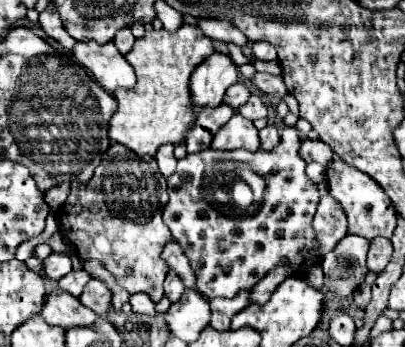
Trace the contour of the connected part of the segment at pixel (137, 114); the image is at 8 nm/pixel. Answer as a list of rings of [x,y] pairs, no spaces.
[[[184,24],[176,32],[148,30],[146,36],[138,38],[130,54],[126,54],[126,60],[134,68],[138,82],[130,90],[114,90],[112,94],[118,102],[118,108],[110,118],[110,140],[130,148],[138,156],[154,156],[162,144],[182,144],[190,124],[194,122],[188,90],[190,74],[210,54],[214,54],[212,40],[206,38],[198,26],[190,24]]]

